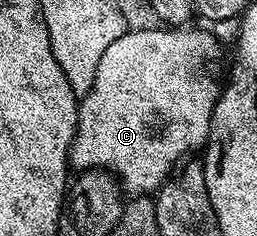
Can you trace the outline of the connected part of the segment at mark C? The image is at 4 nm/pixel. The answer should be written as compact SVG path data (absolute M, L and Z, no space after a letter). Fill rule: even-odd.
M156 26L157 28L137 28L126 30L122 36L115 38L103 58L99 58L99 68L95 70L95 82L88 92L80 97L77 105L77 133L73 139L73 145L69 147L69 163L74 169L88 170L91 168L103 168L113 176L117 177L122 189L133 196L143 196L156 193L157 189L173 175L175 169L196 148L204 149L213 131L213 111L217 100L221 96L223 87L223 68L221 72L221 44L209 32L200 32L194 26Z

